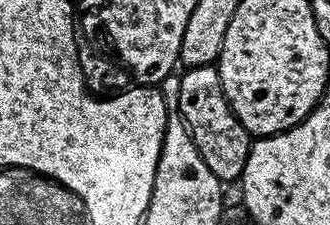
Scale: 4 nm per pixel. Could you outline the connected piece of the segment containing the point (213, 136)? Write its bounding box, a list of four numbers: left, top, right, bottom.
[178,66,253,184]

